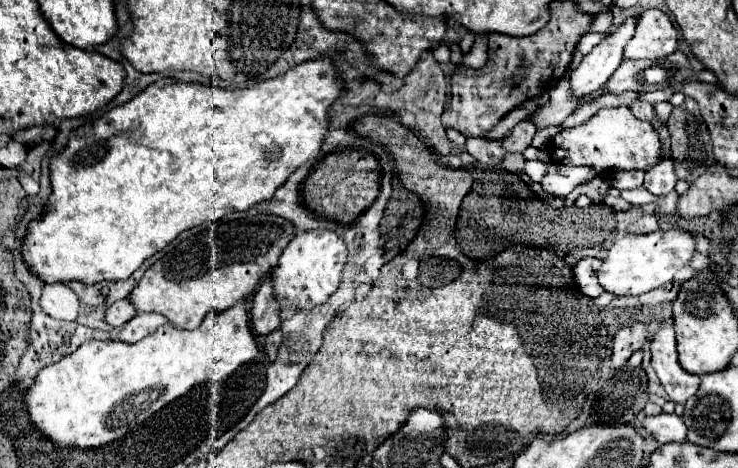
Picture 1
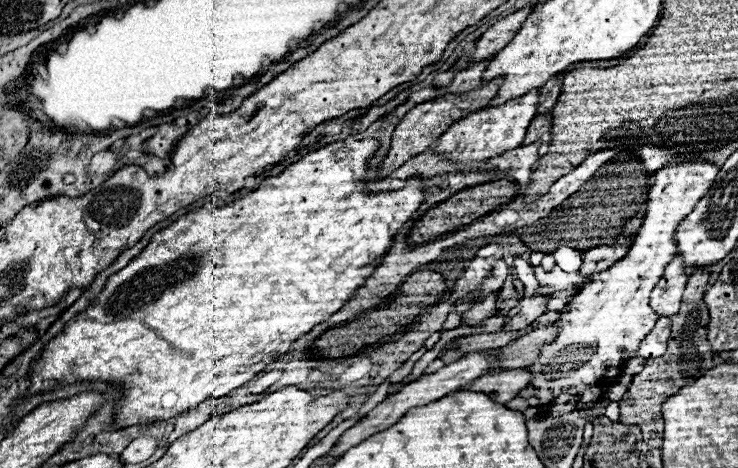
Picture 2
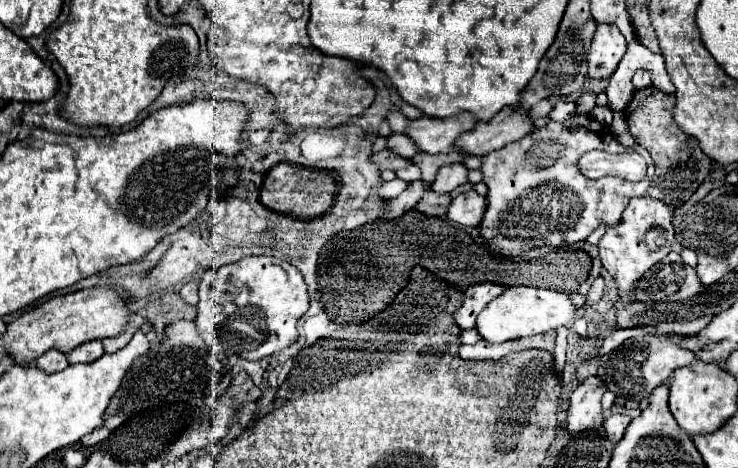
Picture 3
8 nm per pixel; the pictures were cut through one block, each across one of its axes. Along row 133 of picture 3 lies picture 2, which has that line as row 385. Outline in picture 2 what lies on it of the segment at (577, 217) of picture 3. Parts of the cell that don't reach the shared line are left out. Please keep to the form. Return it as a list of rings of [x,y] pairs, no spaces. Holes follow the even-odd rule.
[[[690,160],[668,164],[650,176],[648,210],[630,252],[608,270],[592,276],[592,282],[586,284],[570,302],[570,310],[556,320],[562,328],[558,338],[542,348],[540,358],[534,364],[526,366],[534,374],[532,388],[538,388],[536,396],[542,406],[538,410],[542,414],[562,416],[566,412],[588,408],[590,402],[604,398],[608,392],[604,386],[614,382],[614,376],[610,376],[612,370],[620,372],[620,352],[634,352],[644,336],[654,328],[658,316],[650,308],[648,298],[658,284],[658,278],[662,278],[666,262],[670,262],[678,252],[674,232],[694,210],[702,194],[710,190],[718,172],[718,164]]]

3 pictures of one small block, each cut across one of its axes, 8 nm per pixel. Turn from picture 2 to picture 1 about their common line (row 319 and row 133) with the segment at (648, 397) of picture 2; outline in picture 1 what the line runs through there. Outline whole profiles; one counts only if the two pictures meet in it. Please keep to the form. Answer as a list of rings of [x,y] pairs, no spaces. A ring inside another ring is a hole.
[[[686,98],[682,106],[674,108],[670,118],[668,118],[668,130],[672,136],[672,154],[676,160],[676,176],[680,180],[686,182],[694,182],[700,174],[704,174],[712,164],[714,164],[714,156],[712,156],[712,140],[708,134],[708,128],[700,116],[698,104],[692,98]]]

